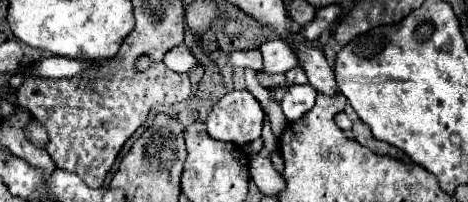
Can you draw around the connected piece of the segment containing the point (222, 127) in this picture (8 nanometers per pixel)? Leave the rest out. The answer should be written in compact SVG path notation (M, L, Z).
M231 91L207 117L207 131L217 141L245 145L261 137L265 111L249 91Z

